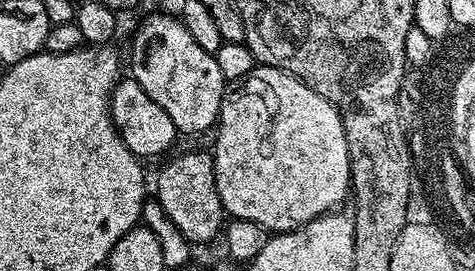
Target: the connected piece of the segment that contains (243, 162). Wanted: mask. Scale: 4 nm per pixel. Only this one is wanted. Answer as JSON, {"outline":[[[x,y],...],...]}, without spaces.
{"outline":[[[258,65],[251,73],[244,75],[244,79],[233,82],[222,95],[222,106],[218,112],[216,126],[217,133],[218,138],[214,141],[214,149],[212,148],[214,170],[216,171],[216,191],[220,195],[223,210],[235,221],[256,223],[270,235],[287,233],[302,225],[307,225],[312,219],[323,217],[325,213],[337,210],[341,206],[338,204],[345,197],[347,200],[348,194],[351,192],[352,166],[348,155],[348,139],[344,135],[344,123],[340,119],[336,107],[332,107],[332,103],[328,103],[328,99],[324,99],[324,95],[316,95],[316,91],[312,91],[312,87],[308,87],[303,81],[293,77],[291,73],[285,73],[283,69],[273,69],[270,65]]]}

